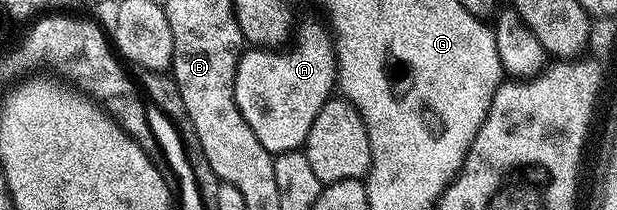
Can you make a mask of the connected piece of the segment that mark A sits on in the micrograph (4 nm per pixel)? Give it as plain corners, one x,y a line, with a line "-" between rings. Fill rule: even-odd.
309,18
306,22
296,23
291,44
284,48
249,48
242,53
235,72
233,99
243,120
247,120
251,132
255,132
259,144
263,144
263,148
267,148
270,154
276,156
304,147
307,132
311,132
311,124
315,124
315,116
319,116
319,108
323,108
323,104
328,102
334,93
336,80
337,52
330,27
324,21
321,23

